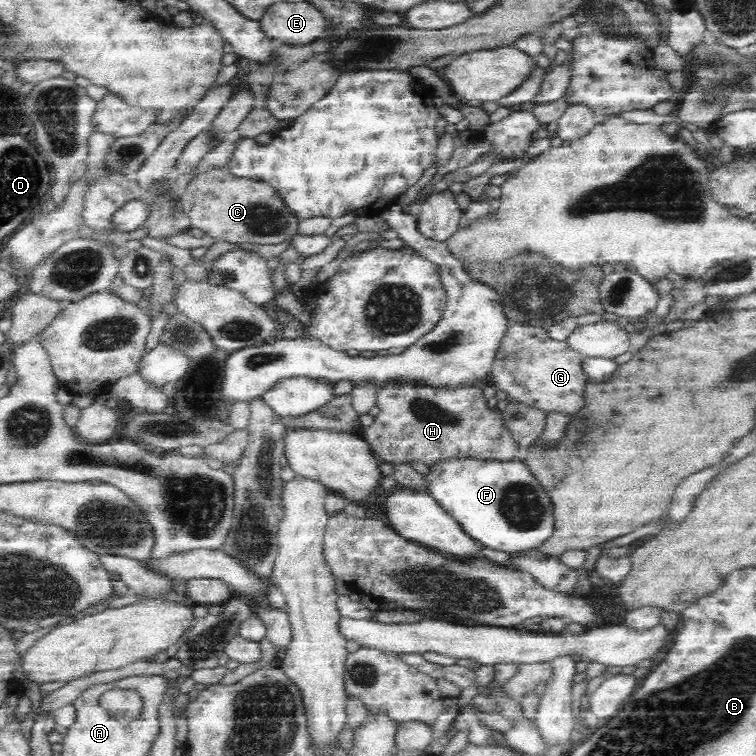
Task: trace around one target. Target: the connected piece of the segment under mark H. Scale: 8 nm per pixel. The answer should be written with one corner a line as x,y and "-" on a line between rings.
388,383
377,389
375,405
380,412
364,429
364,441
379,464
409,464
414,460
430,465
448,456
504,461
521,458
521,449
506,424
503,410
495,407
476,386
448,390

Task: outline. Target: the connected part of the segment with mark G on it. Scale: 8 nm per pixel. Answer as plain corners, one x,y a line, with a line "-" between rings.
507,319
506,332
489,375
493,386
504,390
511,402
534,406
547,413
561,410
570,415
582,406
582,388
588,382
582,373
584,360
566,341
552,340
547,329

